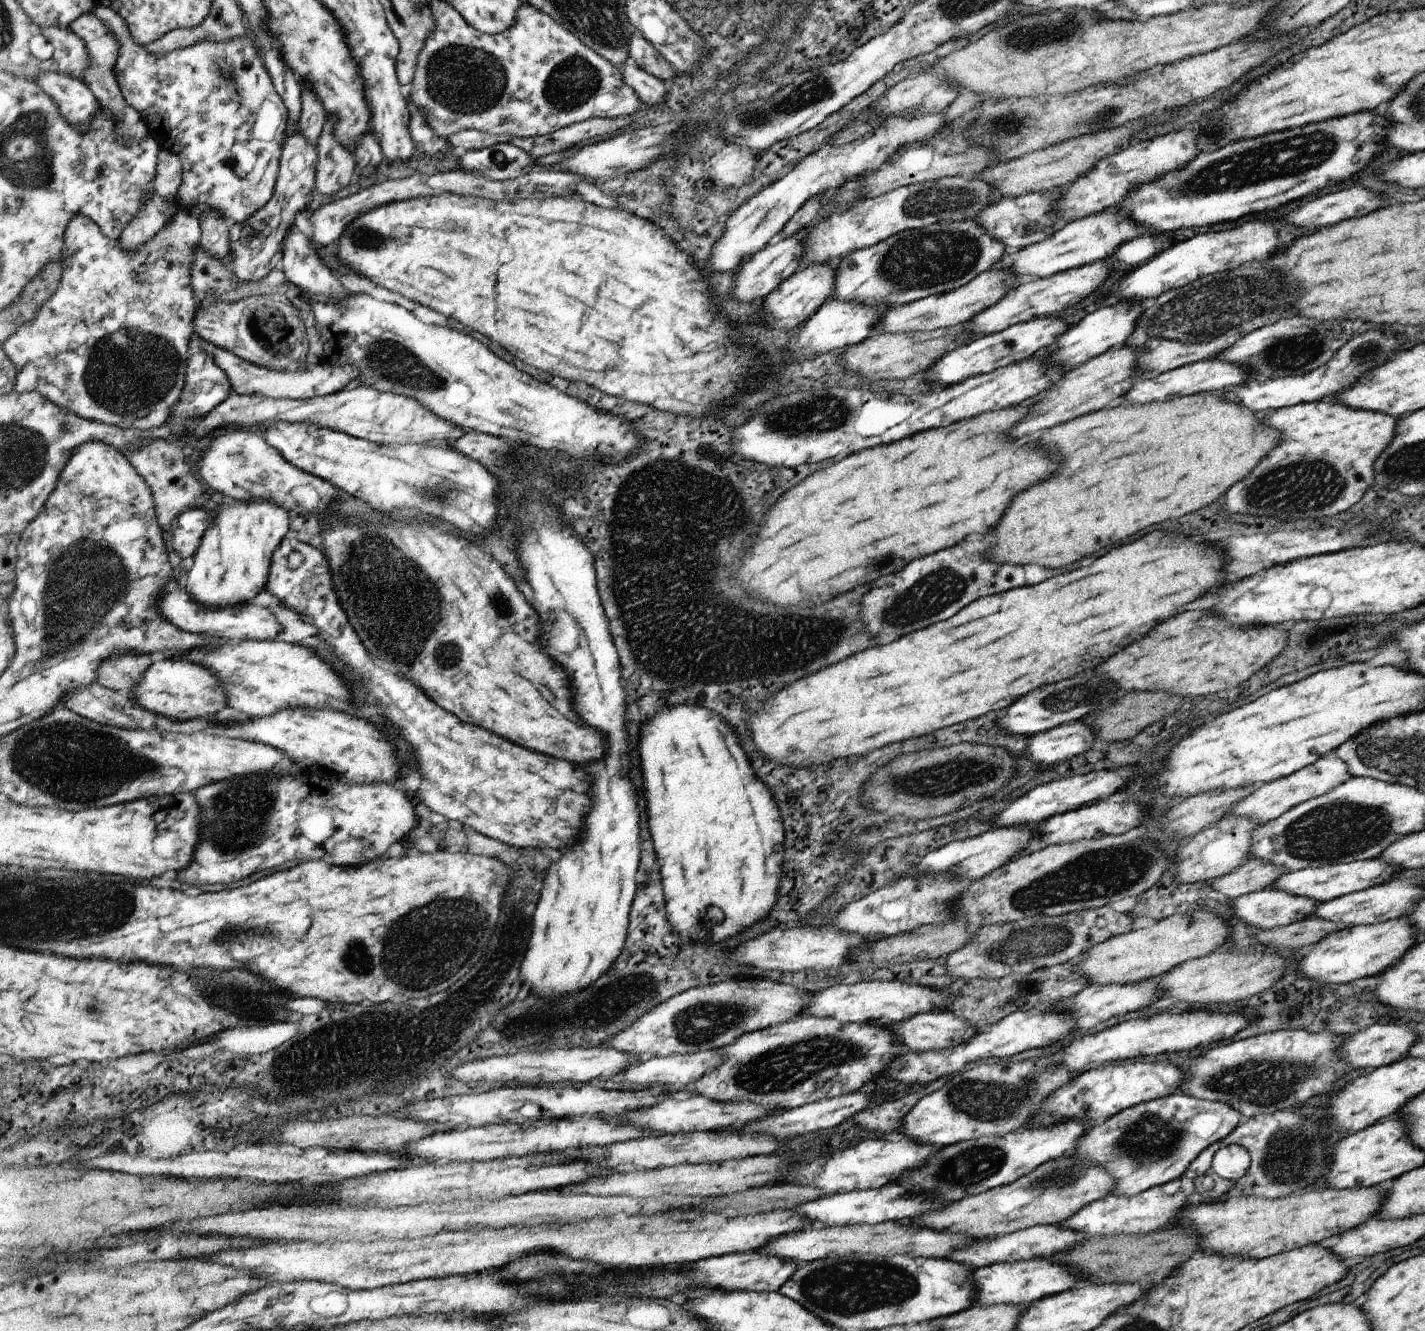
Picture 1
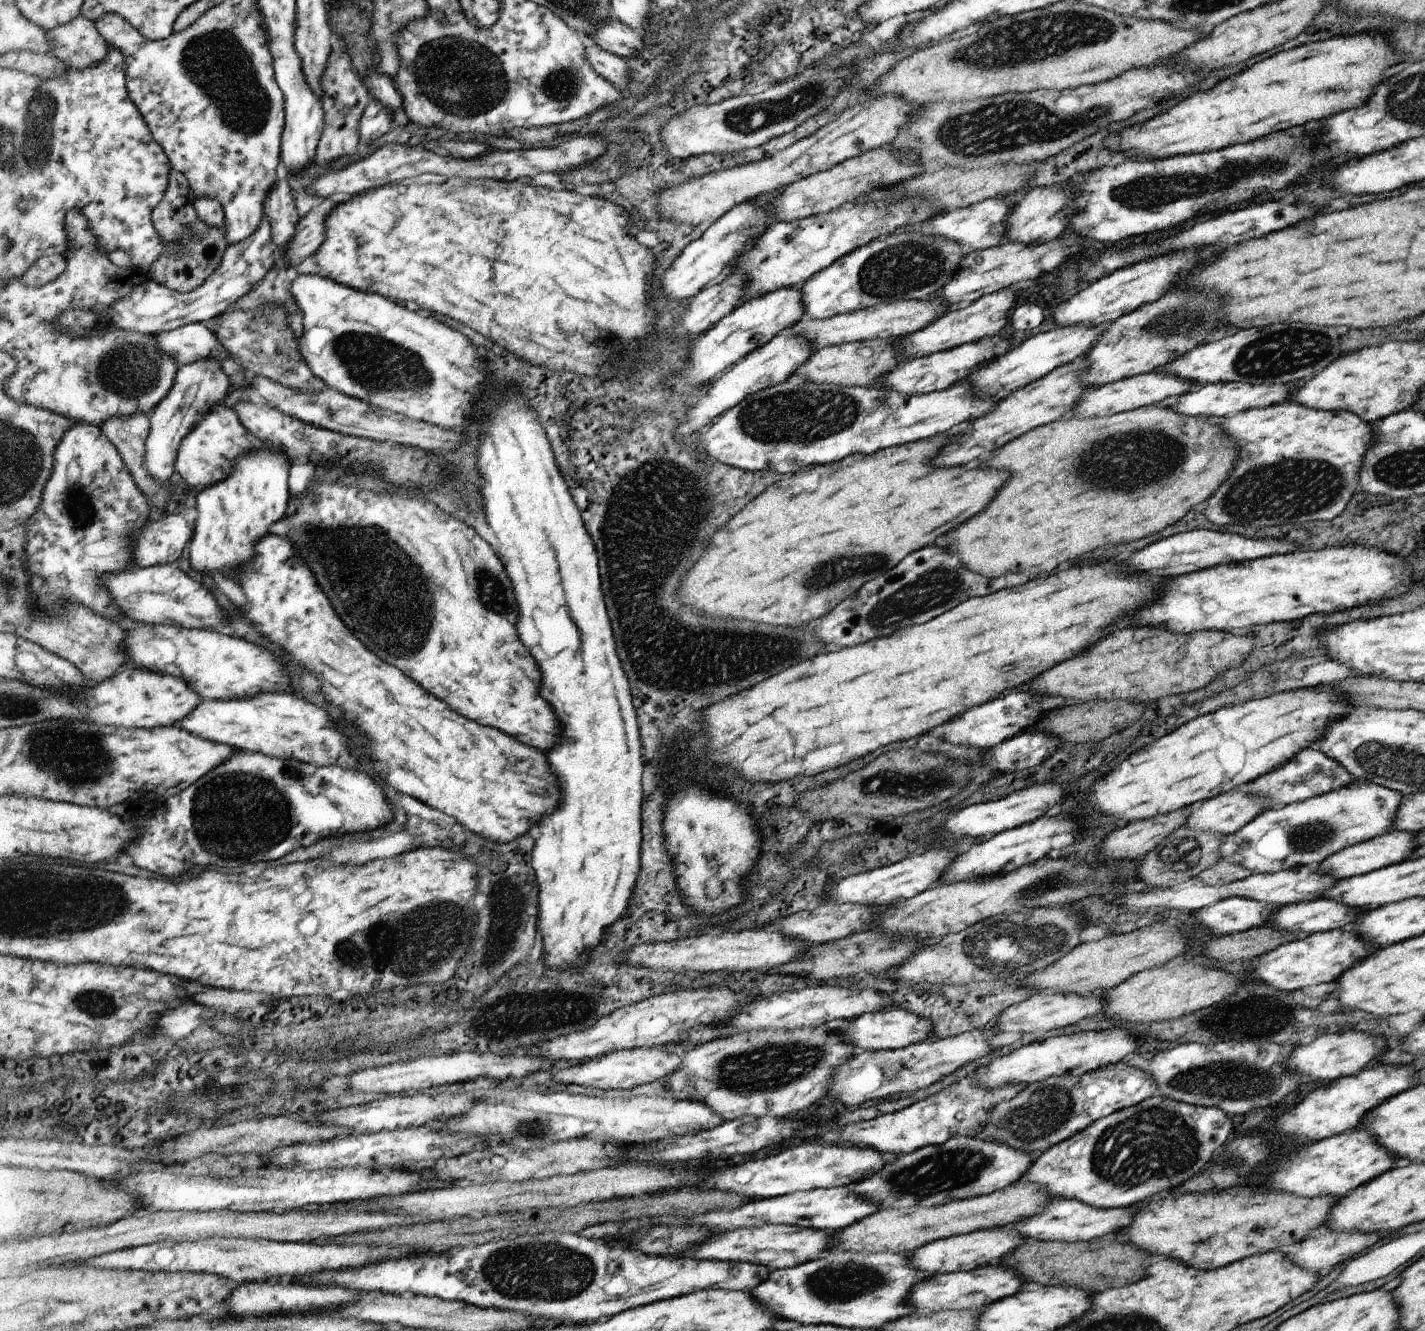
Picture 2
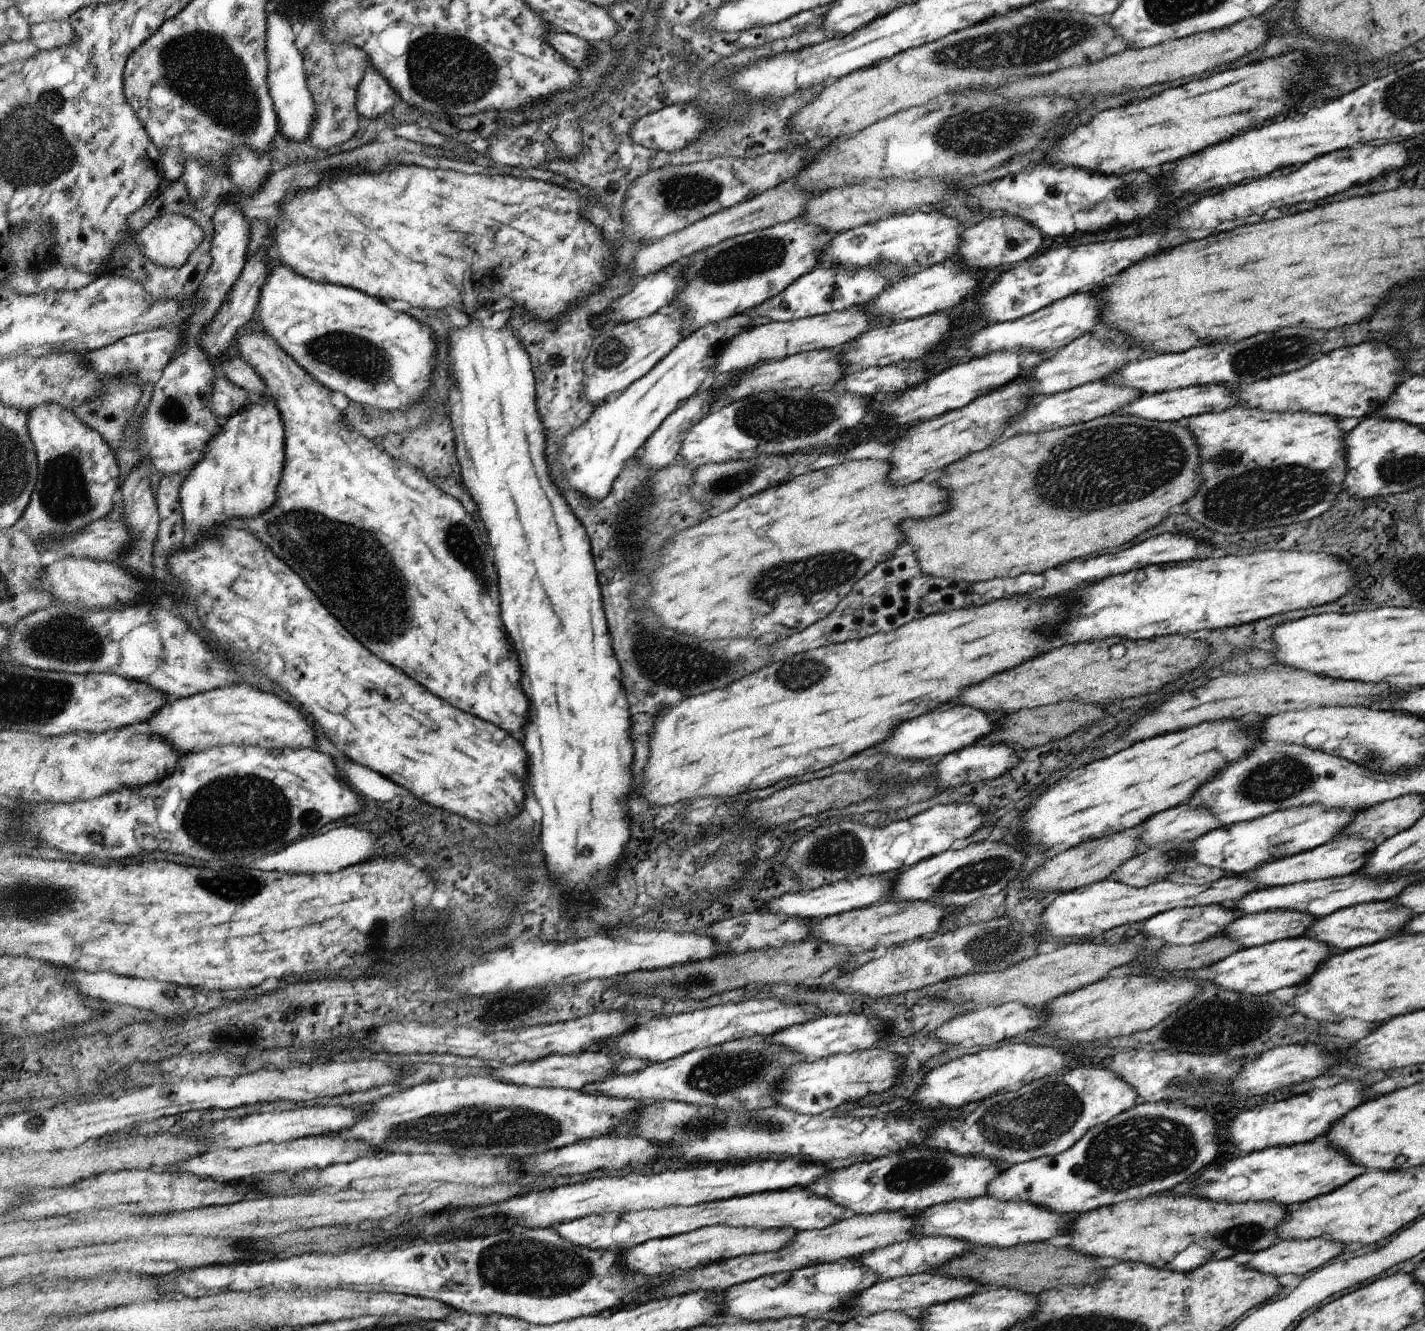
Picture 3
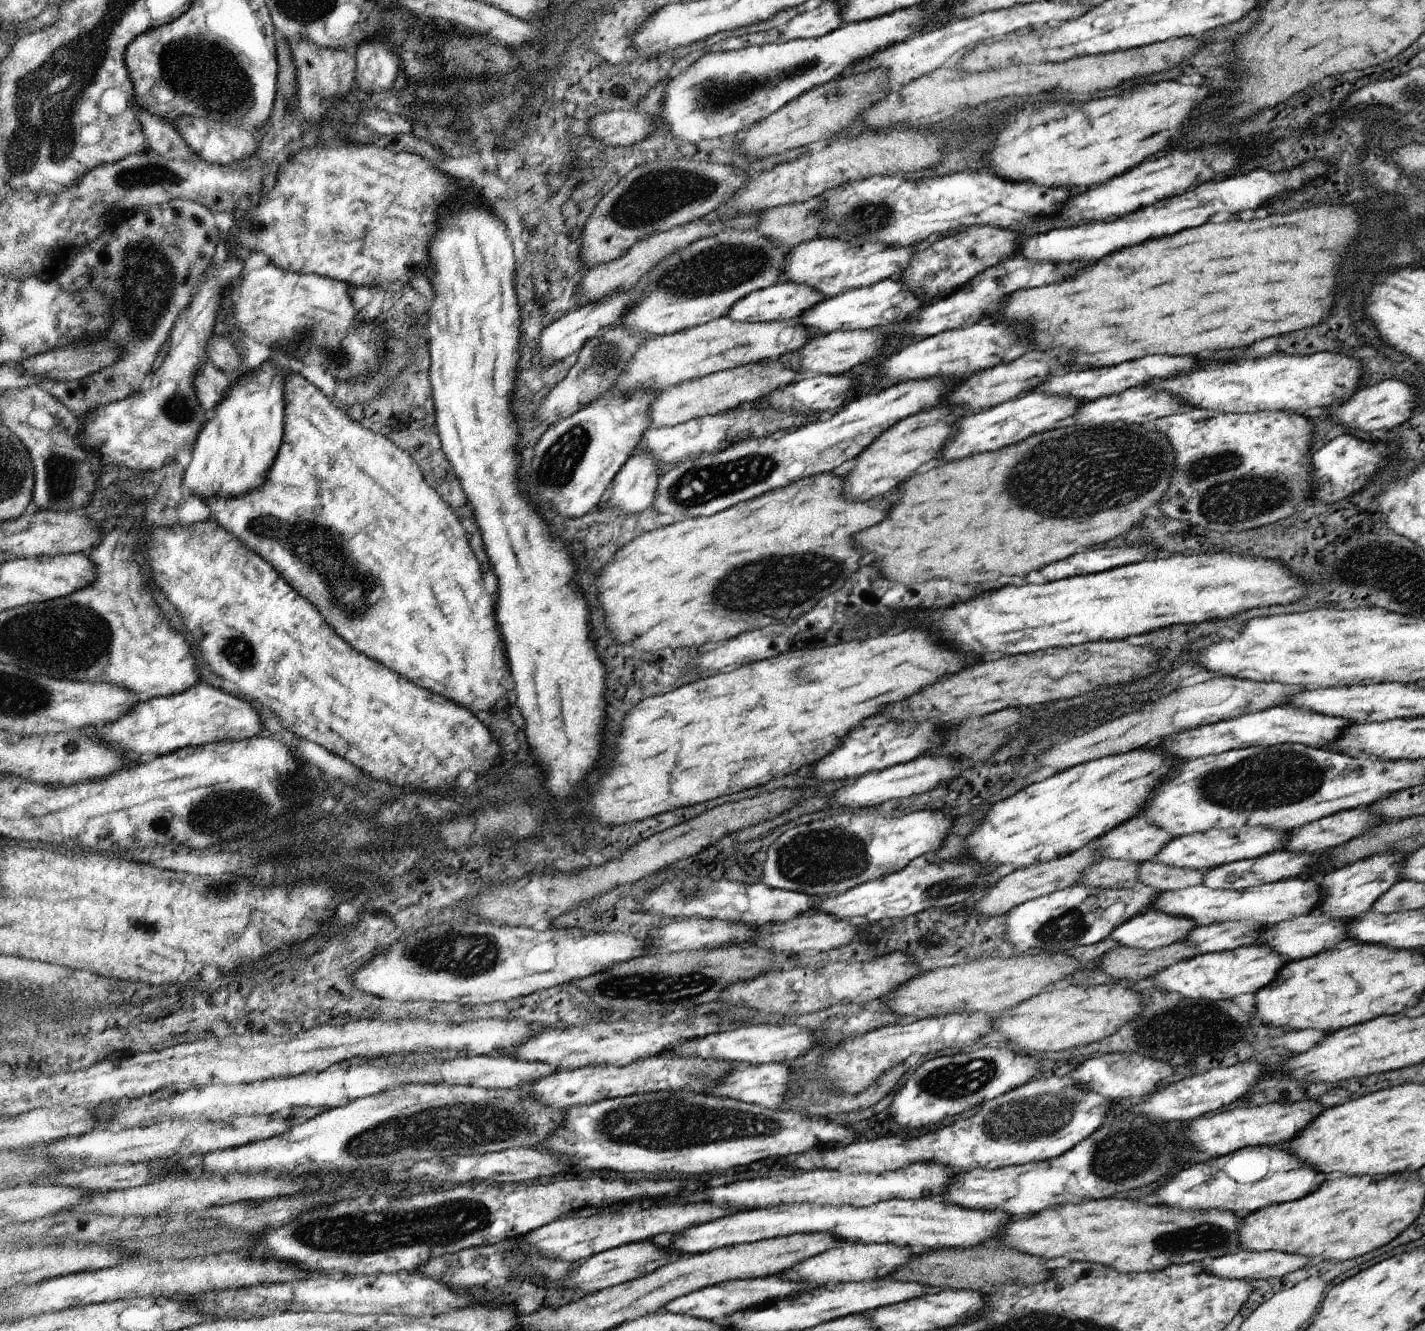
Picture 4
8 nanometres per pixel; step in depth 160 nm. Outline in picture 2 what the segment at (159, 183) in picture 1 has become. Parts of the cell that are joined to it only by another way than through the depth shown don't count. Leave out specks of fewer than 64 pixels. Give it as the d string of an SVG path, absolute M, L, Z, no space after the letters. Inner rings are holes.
M172 167L170 176L166 195L152 214L154 227L158 229L164 251L149 268L149 275L150 278L171 290L190 293L203 286L207 279L221 266L221 261L224 259L229 244L226 234L222 230L209 227L200 220L195 205L191 201L190 184L185 174ZM183 224L197 228L204 233L204 237L193 238L189 228L183 228ZM271 267L254 287L234 301L233 309L245 310L255 308L267 302L281 305L287 316L287 327L299 343L303 334L302 315L300 308L294 303L289 290L291 281L296 277L293 267Z

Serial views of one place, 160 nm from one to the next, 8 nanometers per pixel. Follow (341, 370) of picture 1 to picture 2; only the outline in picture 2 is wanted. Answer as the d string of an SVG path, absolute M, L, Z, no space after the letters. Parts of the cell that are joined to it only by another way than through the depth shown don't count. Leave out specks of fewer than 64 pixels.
M191 323L185 326L179 327L178 329L173 329L170 331L163 331L159 334L158 341L160 342L160 347L175 357L178 362L178 368L181 368L189 363L196 363L197 361L204 361L212 357L215 359L222 367L223 370L229 375L231 390L240 388L245 385L244 388L240 388L240 392L243 394L245 389L252 387L252 381L250 380L250 375L246 370L243 370L241 365L234 360L230 355L230 352L226 349L224 344L216 337L216 334L211 330L209 324L207 323Z

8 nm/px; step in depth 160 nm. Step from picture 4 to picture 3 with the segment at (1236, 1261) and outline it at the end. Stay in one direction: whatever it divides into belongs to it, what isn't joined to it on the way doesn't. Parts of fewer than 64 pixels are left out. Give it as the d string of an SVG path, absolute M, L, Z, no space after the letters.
M1322 1238L1283 1239L1278 1243L1241 1257L1252 1269L1281 1276L1281 1274L1305 1274L1317 1270L1325 1262L1339 1255L1345 1245Z

